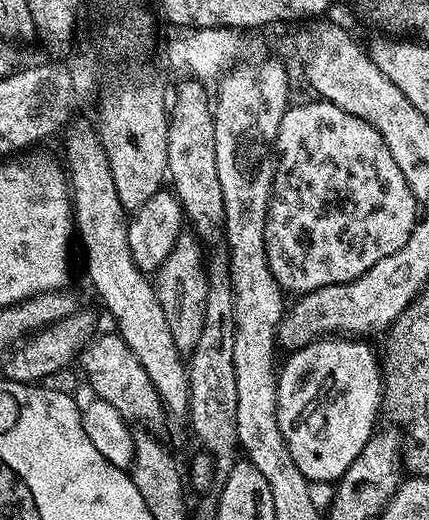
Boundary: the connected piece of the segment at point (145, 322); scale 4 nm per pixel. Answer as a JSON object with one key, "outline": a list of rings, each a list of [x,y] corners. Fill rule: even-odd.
{"outline":[[[90,119],[71,120],[64,129],[64,136],[65,166],[69,175],[75,232],[83,248],[87,274],[115,318],[118,335],[124,338],[130,352],[135,353],[143,363],[166,411],[170,415],[184,415],[189,404],[187,368],[167,327],[154,283],[135,266],[131,258],[130,243],[127,242],[128,221],[123,218],[125,209],[115,191],[114,178],[111,177],[110,164],[101,140]]]}

